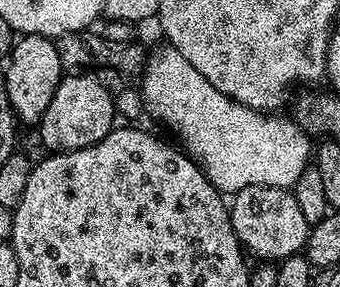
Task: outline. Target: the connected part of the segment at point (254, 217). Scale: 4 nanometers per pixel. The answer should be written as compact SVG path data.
M249 185L233 194L228 208L238 242L247 254L255 253L263 262L277 263L305 250L312 226L304 219L291 190Z

